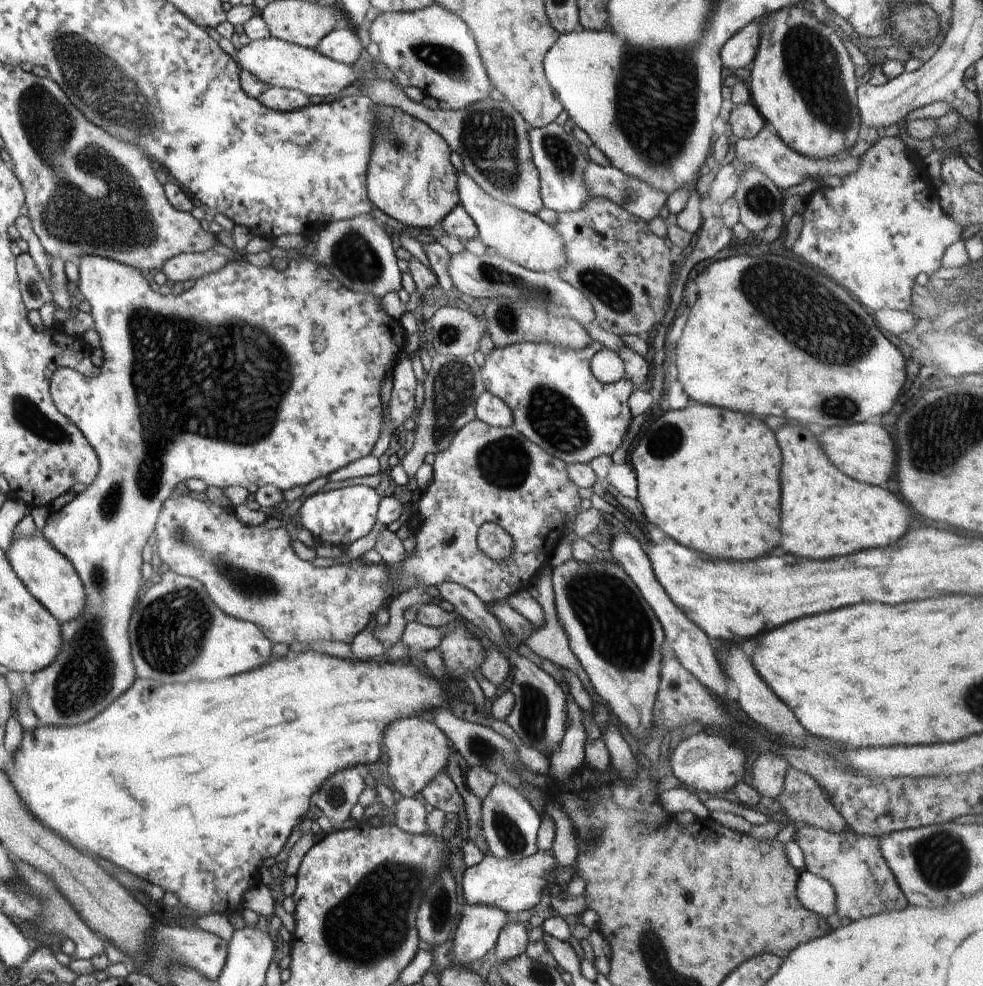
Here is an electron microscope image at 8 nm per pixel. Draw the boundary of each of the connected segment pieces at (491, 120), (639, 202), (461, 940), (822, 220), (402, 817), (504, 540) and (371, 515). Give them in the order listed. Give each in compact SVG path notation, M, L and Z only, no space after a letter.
M372 78L367 82L366 96L377 106L392 106L418 118L438 132L448 143L451 152L460 154L466 174L487 195L515 206L524 212L537 215L542 210L540 194L541 177L533 162L526 121L508 101L494 99L474 102L464 110L440 110L426 108L424 104L412 102L404 89L394 80Z
M588 164L586 170L584 170L584 182L586 182L588 194L592 197L608 198L610 202L622 206L626 212L630 212L630 214L646 220L646 222L654 220L660 214L660 210L662 210L666 200L668 200L668 194L650 188L646 182L642 182L642 180L638 180L633 176L628 176L628 174L624 174L622 170L618 170L613 166L603 167L597 164Z
M465 904L454 941L452 944L452 956L467 967L474 960L493 952L498 935L510 916L508 912L486 906L486 904Z
M880 137L878 142L873 144L862 156L859 156L859 158L860 162L858 162L856 172L842 176L842 186L826 188L820 185L819 188L805 197L806 206L804 206L804 212L802 212L804 224L799 237L792 246L792 250L794 254L800 256L804 262L808 262L810 266L822 270L826 276L830 276L830 278L832 278L834 282L838 282L842 288L846 288L864 308L870 308L872 313L878 309L908 310L911 305L910 296L912 286L914 286L915 283L914 279L920 272L926 272L926 274L931 275L942 267L941 262L944 252L948 250L951 244L960 240L960 236L962 236L962 226L960 226L958 222L954 222L950 216L944 214L938 198L937 188L932 184L932 180L930 180L930 176L925 170L925 164L920 160L920 156L917 152L909 151L901 138Z
M402 797L393 810L396 818L396 826L410 834L431 834L426 828L426 816L429 813L429 806L423 804L415 797Z
M484 523L477 534L477 546L496 562L504 562L510 558L514 542L500 524Z
M366 485L347 486L322 493L312 490L302 506L294 510L299 514L300 527L306 528L317 543L350 546L358 538L370 534L370 530L374 528L381 497L377 489Z

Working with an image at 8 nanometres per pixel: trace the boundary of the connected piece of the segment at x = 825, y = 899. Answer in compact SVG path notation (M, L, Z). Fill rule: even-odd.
M808 871L799 873L796 896L798 896L802 906L823 917L836 912L836 892L834 892L834 888L826 880L822 880L822 878L818 878Z

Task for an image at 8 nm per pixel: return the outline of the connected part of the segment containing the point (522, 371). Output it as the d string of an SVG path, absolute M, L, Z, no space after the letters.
M594 339L588 348L578 352L554 344L531 342L504 346L504 348L495 346L494 350L484 358L484 365L480 369L485 390L506 402L506 406L512 410L516 430L530 442L566 464L589 464L594 457L611 455L622 444L626 428L631 425L631 419L634 418L628 408L628 398L635 389L634 384L626 378L602 384L596 380L596 376L590 370L592 357L604 347Z

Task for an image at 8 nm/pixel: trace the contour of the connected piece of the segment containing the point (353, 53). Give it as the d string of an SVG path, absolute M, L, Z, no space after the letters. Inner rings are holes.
M334 29L318 42L315 50L336 62L356 65L362 51L360 38L355 30Z

